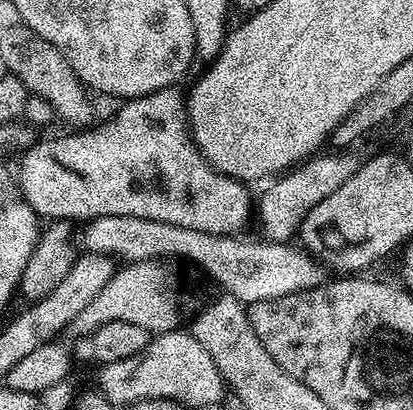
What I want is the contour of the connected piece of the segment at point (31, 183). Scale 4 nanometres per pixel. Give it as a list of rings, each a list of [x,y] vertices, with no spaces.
[[[175,86],[125,101],[111,120],[95,123],[85,130],[74,130],[71,136],[42,140],[21,153],[22,169],[17,169],[16,184],[22,187],[21,199],[43,221],[68,220],[89,222],[101,216],[131,216],[184,226],[184,230],[204,230],[204,234],[233,236],[251,222],[255,201],[243,181],[218,172],[202,157],[190,135],[186,119],[186,96]]]

